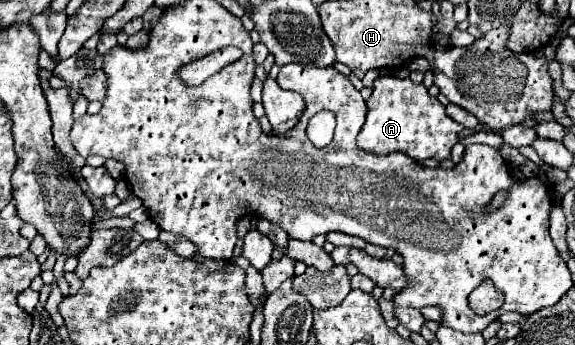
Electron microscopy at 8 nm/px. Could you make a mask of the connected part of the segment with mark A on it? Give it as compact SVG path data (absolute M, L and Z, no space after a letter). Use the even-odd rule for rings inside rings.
M385 75L377 77L373 83L373 95L367 99L367 119L357 137L357 145L375 155L403 151L415 161L429 157L441 161L451 157L451 147L457 143L461 129L463 125L445 113L445 107L437 101L437 97L427 93L423 83Z

